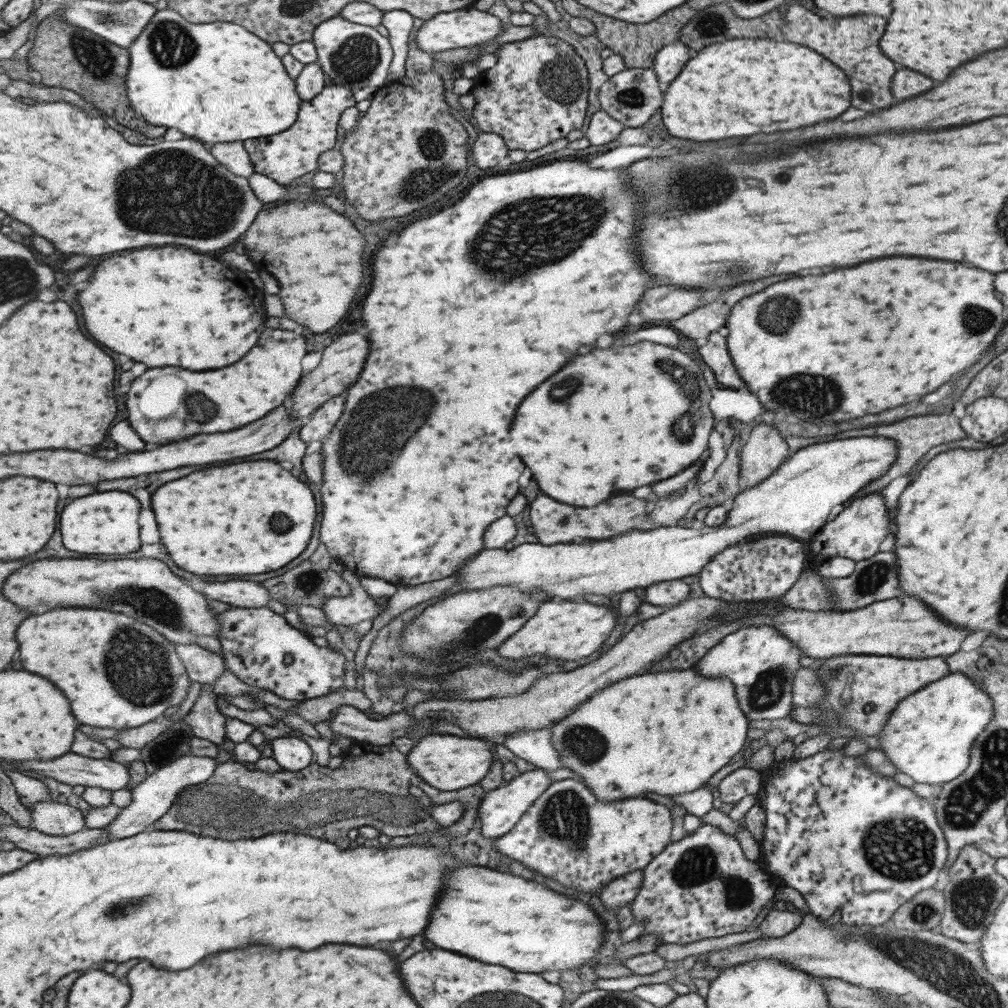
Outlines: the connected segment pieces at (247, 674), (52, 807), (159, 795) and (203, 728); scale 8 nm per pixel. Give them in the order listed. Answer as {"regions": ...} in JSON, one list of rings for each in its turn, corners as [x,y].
{"regions":[[[[231,607],[219,614],[219,623],[218,640],[227,668],[247,684],[298,701],[327,696],[345,687],[347,658],[329,646],[317,646],[305,631],[293,628],[268,607]]],[[[40,802],[31,810],[31,828],[51,836],[69,836],[86,830],[87,819],[79,808],[69,804]]],[[[192,753],[179,756],[178,759],[175,758],[168,765],[164,765],[154,773],[147,775],[143,781],[131,790],[131,803],[121,811],[115,822],[112,822],[105,830],[112,836],[112,840],[129,838],[145,832],[151,824],[154,825],[169,812],[169,808],[175,804],[175,800],[177,800],[177,796],[183,788],[187,788],[191,784],[207,783],[214,775],[218,765],[215,757],[195,756]]],[[[206,683],[202,686],[201,698],[197,699],[194,707],[183,717],[198,738],[210,741],[212,745],[223,744],[227,738],[227,720],[218,707],[218,698],[213,692],[213,685]]]]}

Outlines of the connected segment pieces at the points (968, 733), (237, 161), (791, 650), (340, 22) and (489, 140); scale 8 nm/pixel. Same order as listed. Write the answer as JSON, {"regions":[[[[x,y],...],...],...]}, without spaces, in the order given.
{"regions":[[[[949,673],[934,681],[895,705],[882,730],[875,735],[875,744],[879,742],[876,748],[883,751],[898,772],[907,774],[913,782],[942,785],[959,776],[968,765],[971,743],[989,722],[992,702],[987,693],[973,685],[973,681],[964,674]]],[[[218,142],[210,145],[215,158],[237,176],[249,178],[256,172],[244,142]]],[[[762,625],[743,627],[723,636],[713,647],[707,649],[707,652],[695,663],[695,670],[707,678],[730,680],[731,685],[735,687],[735,700],[739,704],[739,710],[748,720],[782,719],[789,715],[789,708],[793,705],[791,702],[793,684],[791,678],[801,668],[797,660],[801,655],[804,656],[804,652],[773,627]]],[[[338,15],[319,24],[315,29],[312,40],[318,50],[318,63],[323,71],[329,75],[334,85],[345,85],[355,92],[357,103],[362,100],[372,100],[376,92],[385,86],[385,82],[391,74],[391,65],[394,59],[394,48],[389,38],[379,34],[375,27],[365,26],[349,22],[346,18]]],[[[481,132],[472,147],[475,165],[481,168],[497,166],[505,156],[510,156],[510,148],[499,134]]]]}

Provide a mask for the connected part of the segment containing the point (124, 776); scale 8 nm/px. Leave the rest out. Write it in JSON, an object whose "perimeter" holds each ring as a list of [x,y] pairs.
{"perimeter":[[[67,754],[59,760],[35,760],[23,762],[25,770],[35,770],[55,777],[61,782],[84,787],[99,787],[107,790],[123,790],[131,782],[127,762],[107,759],[93,759],[79,754]]]}

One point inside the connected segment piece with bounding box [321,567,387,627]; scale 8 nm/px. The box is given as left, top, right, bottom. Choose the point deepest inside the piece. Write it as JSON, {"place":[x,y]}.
{"place":[359,605]}

